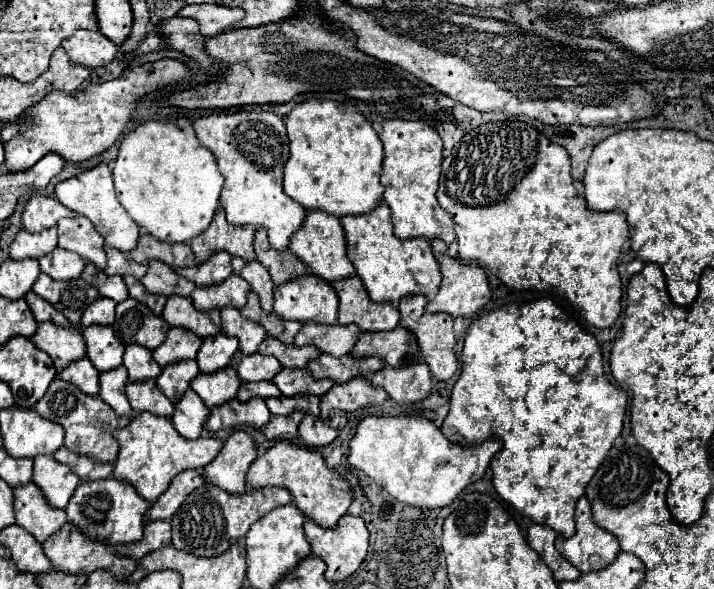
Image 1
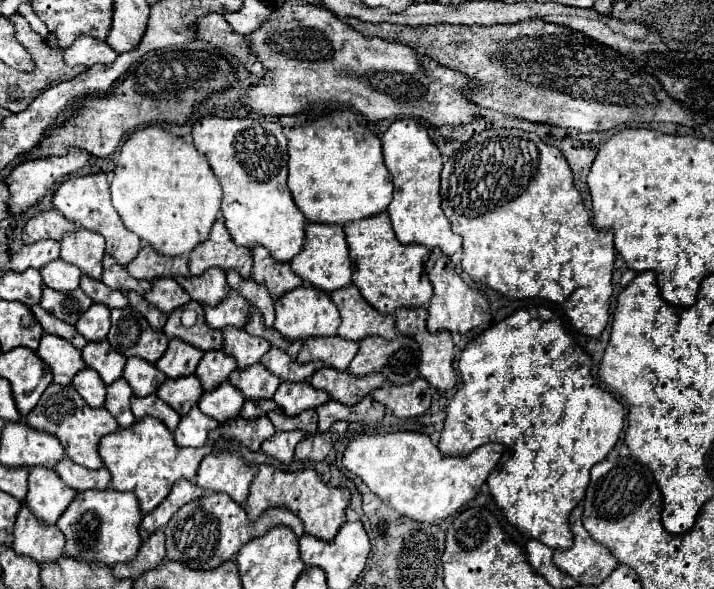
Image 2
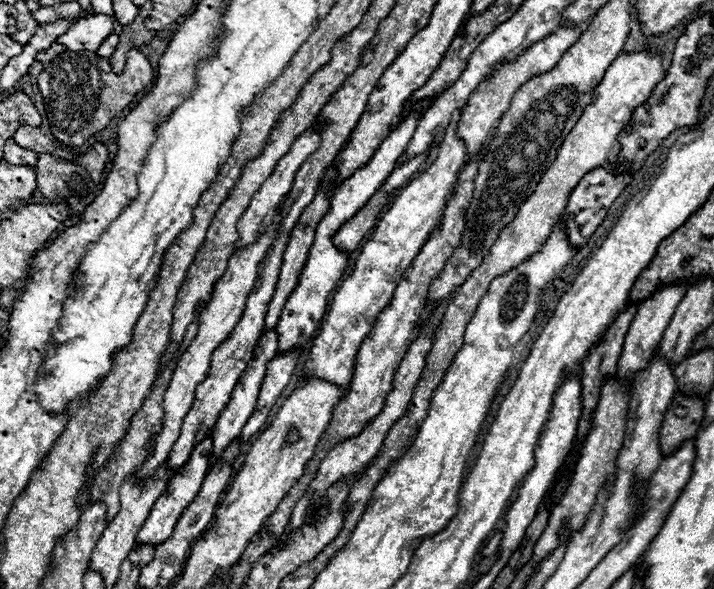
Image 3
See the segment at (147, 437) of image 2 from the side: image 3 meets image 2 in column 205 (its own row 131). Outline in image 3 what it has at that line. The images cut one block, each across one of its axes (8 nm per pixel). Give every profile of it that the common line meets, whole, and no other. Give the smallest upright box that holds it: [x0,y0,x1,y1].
[304,112,466,390]

